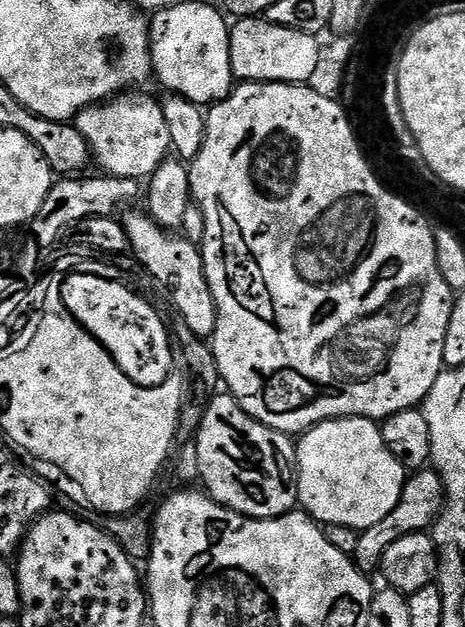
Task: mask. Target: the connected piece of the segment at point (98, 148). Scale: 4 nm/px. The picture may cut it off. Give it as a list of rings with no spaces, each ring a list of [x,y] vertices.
[[[121,93],[103,103],[95,103],[74,120],[99,170],[120,179],[147,180],[173,150],[170,125],[166,125],[161,100],[140,94],[144,93]]]

